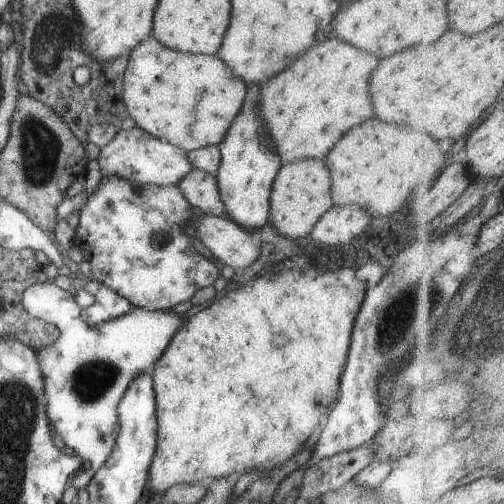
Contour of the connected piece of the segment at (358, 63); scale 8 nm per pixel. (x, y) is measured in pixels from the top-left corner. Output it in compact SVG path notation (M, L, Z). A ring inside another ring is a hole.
M331 36L331 38L325 38L323 42L317 42L317 46L305 50L299 58L295 58L295 62L287 70L281 70L273 78L269 78L265 84L261 84L258 113L264 124L264 132L272 138L274 149L280 156L281 165L297 158L321 160L347 128L361 124L363 120L373 116L371 98L367 92L367 80L375 66L377 66L375 54L357 50L355 46L349 46L347 42L341 42Z

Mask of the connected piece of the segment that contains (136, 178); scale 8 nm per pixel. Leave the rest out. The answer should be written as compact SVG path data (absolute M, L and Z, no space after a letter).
M137 125L130 129L118 129L115 136L100 148L97 161L102 177L126 178L134 184L134 188L141 185L176 186L192 169L186 151L151 136Z

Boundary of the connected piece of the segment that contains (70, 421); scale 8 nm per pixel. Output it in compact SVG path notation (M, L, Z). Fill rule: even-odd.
M33 283L22 292L22 305L26 313L33 318L58 328L58 337L55 342L41 347L35 351L35 354L44 384L49 428L53 426L55 432L61 436L65 452L77 458L77 469L70 474L68 482L79 490L87 486L90 478L105 462L113 448L115 437L120 429L116 408L127 385L137 373L150 370L154 361L161 356L169 344L170 338L181 326L182 321L179 314L175 312L148 311L133 307L117 318L88 325L80 317L81 307L76 303L73 291L63 290L55 283Z

